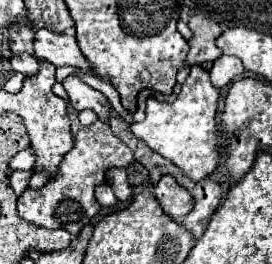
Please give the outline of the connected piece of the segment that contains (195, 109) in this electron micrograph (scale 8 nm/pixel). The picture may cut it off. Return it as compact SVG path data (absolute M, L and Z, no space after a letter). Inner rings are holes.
M193 66L179 96L173 102L161 102L157 98L147 100L147 116L141 122L131 122L131 132L145 140L151 150L161 154L179 166L191 180L199 182L207 178L221 162L221 140L217 130L217 106L221 90L209 80L209 72L201 66Z

